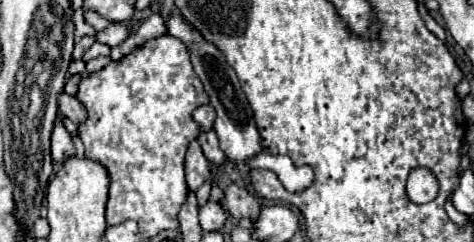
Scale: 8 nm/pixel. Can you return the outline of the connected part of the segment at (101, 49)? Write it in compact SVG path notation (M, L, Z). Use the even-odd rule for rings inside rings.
M95 42L89 50L85 50L85 52L83 52L83 62L89 62L91 58L97 58L97 56L109 56L109 50L111 50L109 46Z

